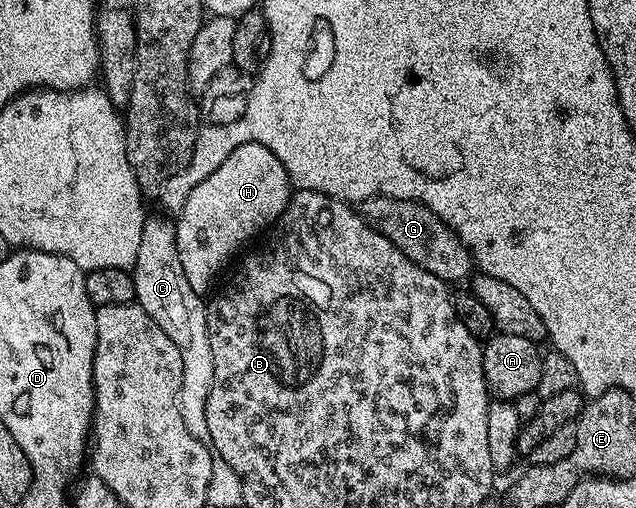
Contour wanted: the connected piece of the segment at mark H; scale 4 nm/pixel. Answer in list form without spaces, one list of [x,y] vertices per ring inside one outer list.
[[[244,143],[207,177],[207,181],[199,181],[195,189],[191,189],[191,197],[187,197],[187,205],[176,216],[177,244],[179,245],[179,265],[183,265],[183,273],[187,273],[187,285],[198,293],[205,290],[217,279],[217,274],[229,263],[229,258],[244,245],[248,239],[253,239],[261,230],[272,228],[279,216],[285,212],[289,204],[291,184],[287,177],[287,169],[283,169],[283,161],[267,149],[267,145]]]

